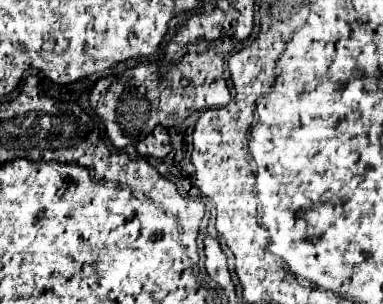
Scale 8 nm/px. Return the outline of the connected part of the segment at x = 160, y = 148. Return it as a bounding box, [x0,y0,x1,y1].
[136,126,172,160]

